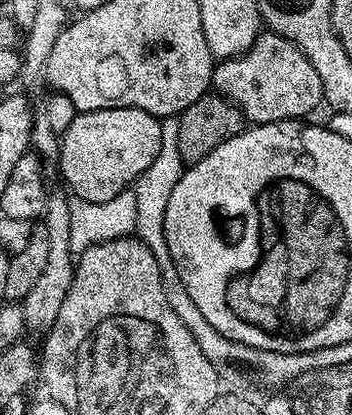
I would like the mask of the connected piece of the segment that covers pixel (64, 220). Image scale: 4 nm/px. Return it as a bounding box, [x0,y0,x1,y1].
[22,193,76,336]

